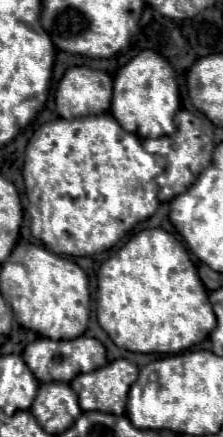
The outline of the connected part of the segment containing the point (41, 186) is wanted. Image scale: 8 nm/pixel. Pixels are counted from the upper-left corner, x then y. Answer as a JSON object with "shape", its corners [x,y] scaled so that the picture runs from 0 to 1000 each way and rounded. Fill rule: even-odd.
{"shape":[[[493,261],[350,275],[260,270],[188,284],[126,325],[108,371],[108,421],[135,462],[126,490],[143,540],[188,549],[188,558],[242,581],[296,586],[413,586],[502,568],[601,522],[601,513],[673,499],[700,485],[709,430],[682,416],[726,389],[735,362],[664,352],[637,339],[637,320],[565,302]]]}

